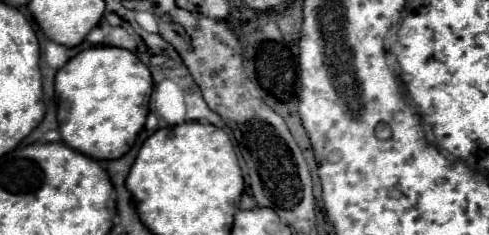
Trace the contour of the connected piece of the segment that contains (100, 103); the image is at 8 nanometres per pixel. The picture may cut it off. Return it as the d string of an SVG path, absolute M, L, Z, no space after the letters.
M91 47L69 59L55 75L59 133L71 149L97 159L123 157L149 113L151 71L131 51L121 47Z

